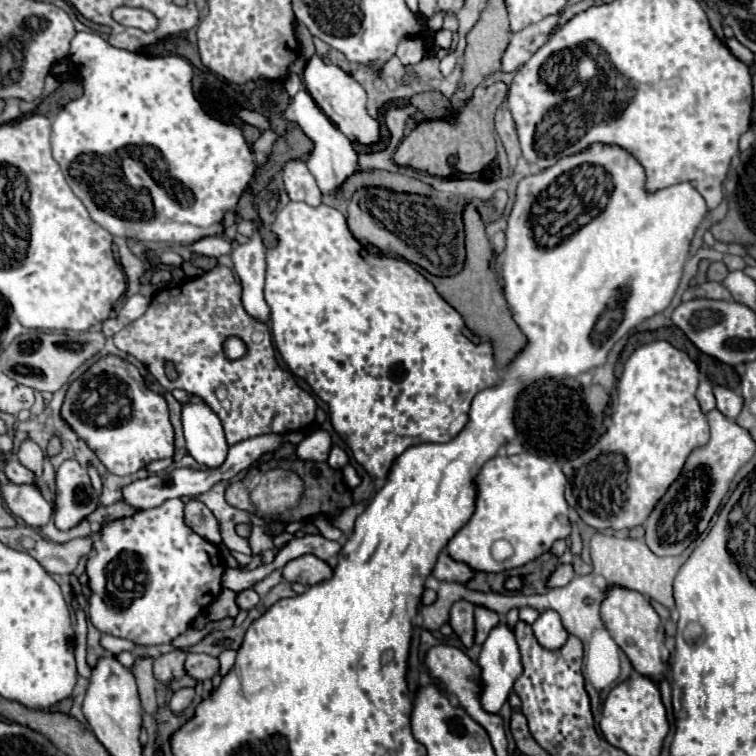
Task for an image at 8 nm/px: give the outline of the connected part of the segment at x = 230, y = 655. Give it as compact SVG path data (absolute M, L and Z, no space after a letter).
M224 649L224 651L222 651L222 655L220 655L218 659L220 659L220 675L224 677L224 675L232 669L232 665L234 665L236 651L232 651L232 649Z

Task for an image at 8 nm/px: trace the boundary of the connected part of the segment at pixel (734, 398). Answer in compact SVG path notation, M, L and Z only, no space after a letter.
M720 385L714 387L714 395L716 395L716 407L718 407L726 417L736 419L738 413L742 411L744 399L742 399L736 391L732 391L732 389L728 389L728 387L720 387Z

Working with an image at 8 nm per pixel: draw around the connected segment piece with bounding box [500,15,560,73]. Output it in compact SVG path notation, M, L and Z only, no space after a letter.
M550 15L518 33L512 33L510 37L510 43L502 55L502 65L500 65L500 71L504 73L512 73L516 69L520 69L546 41L548 41L548 35L550 31L556 27L558 23L558 17L560 15Z

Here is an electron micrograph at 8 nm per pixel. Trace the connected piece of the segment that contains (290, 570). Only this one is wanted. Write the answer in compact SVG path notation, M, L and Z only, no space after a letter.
M302 555L298 559L292 559L282 567L282 577L290 583L302 583L302 585L316 585L320 581L326 581L332 577L332 569L328 563L314 555Z

